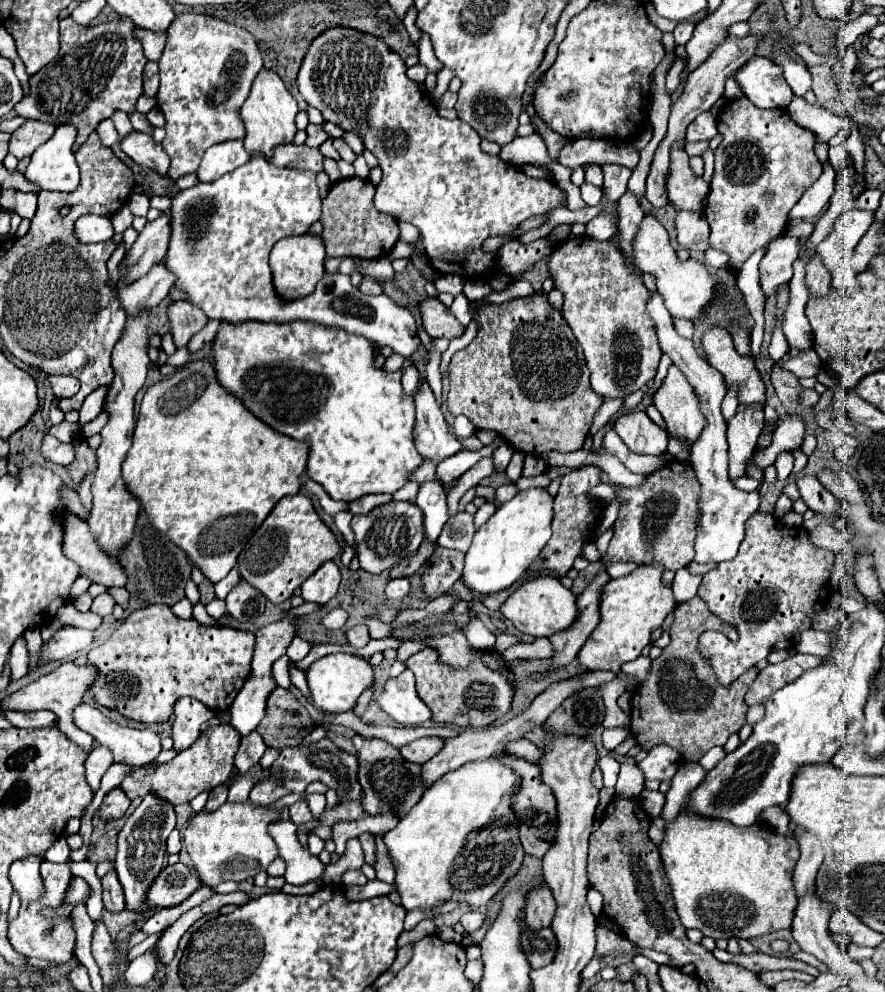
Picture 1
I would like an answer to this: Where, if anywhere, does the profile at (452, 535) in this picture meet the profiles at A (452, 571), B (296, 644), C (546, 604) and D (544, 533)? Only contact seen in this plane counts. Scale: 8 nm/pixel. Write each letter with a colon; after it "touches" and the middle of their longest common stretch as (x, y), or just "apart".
A: touches (451, 548)
B: apart
C: apart
D: touches (471, 540)

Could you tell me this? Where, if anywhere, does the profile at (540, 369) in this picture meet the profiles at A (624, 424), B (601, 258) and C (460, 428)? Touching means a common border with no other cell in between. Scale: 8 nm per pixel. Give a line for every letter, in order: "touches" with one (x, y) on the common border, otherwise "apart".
A: apart
B: touches (583, 354)
C: touches (468, 419)

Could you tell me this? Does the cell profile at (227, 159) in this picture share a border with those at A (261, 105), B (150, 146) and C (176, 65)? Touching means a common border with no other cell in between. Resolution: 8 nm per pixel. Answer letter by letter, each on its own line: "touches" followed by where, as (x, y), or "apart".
A: touches (245, 149)
B: apart
C: touches (213, 145)

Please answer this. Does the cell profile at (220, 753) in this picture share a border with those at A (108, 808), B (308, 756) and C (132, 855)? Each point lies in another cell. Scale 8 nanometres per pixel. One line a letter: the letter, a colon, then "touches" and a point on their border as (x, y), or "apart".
A: touches (125, 794)
B: apart
C: touches (160, 799)

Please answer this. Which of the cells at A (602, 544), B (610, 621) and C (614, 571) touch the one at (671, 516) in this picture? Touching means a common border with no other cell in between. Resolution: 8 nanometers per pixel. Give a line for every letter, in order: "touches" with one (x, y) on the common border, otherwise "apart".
A: touches (608, 545)
B: touches (653, 564)
C: touches (622, 561)

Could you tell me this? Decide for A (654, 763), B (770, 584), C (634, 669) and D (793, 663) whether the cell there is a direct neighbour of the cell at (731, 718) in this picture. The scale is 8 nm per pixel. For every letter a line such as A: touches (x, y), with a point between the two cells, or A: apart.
A: touches (670, 747)
B: touches (709, 662)
C: touches (648, 673)
D: touches (748, 688)

